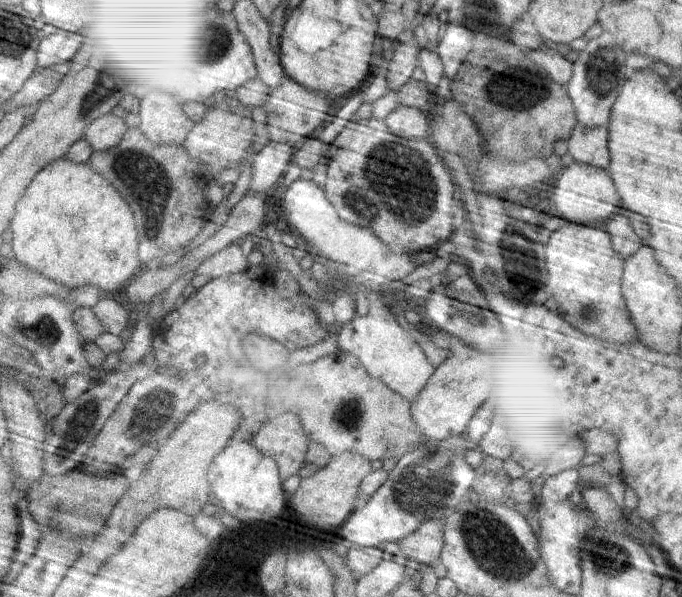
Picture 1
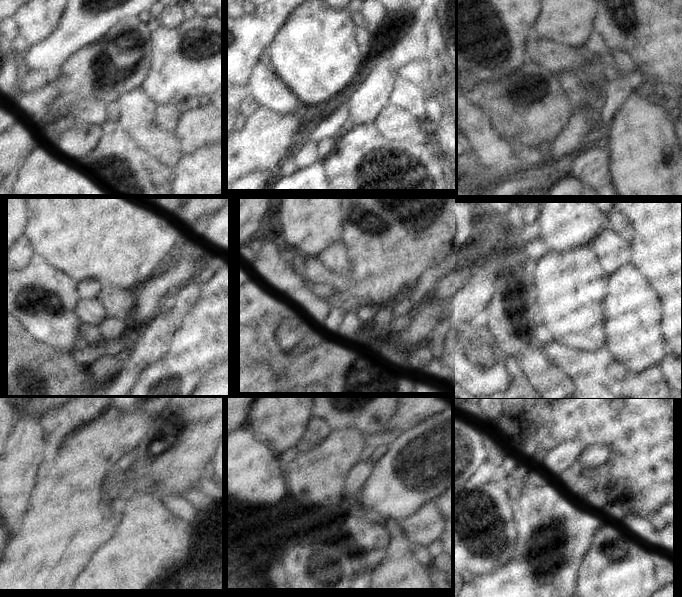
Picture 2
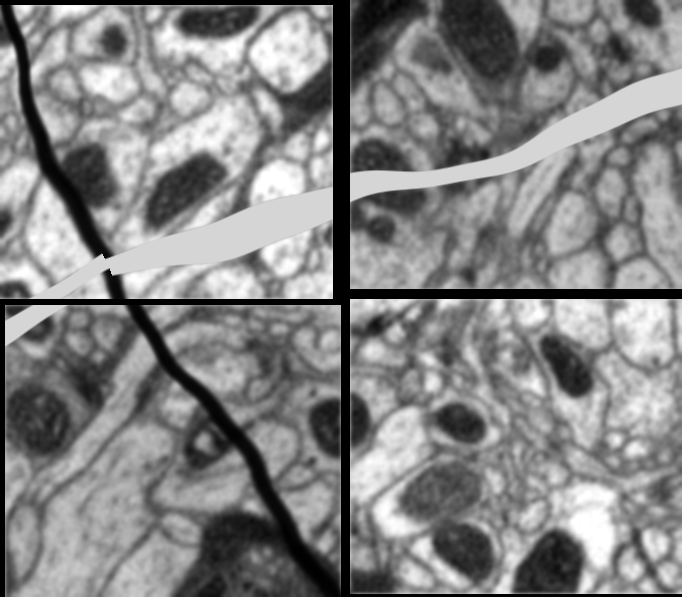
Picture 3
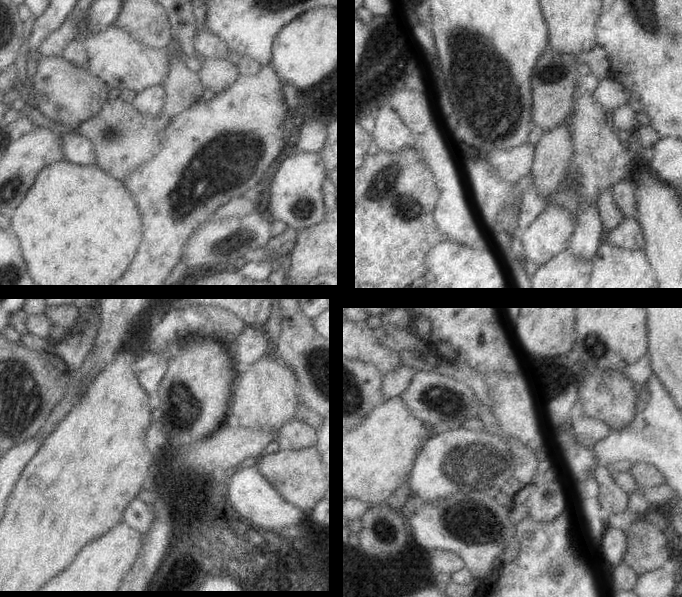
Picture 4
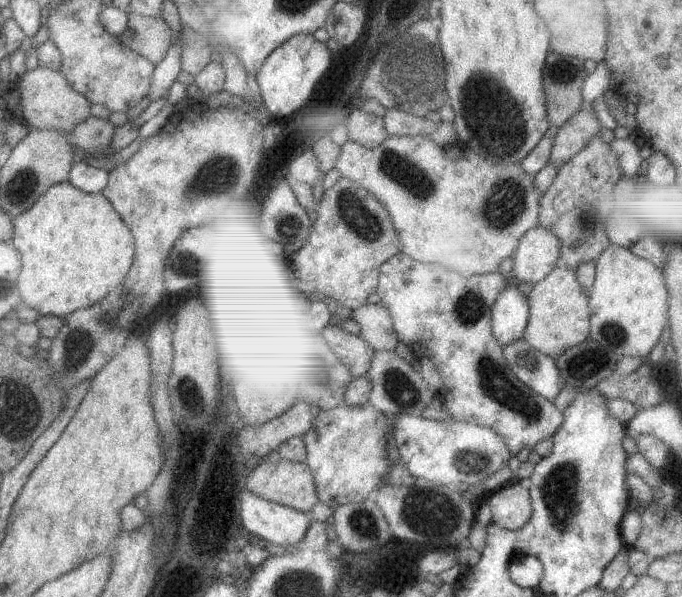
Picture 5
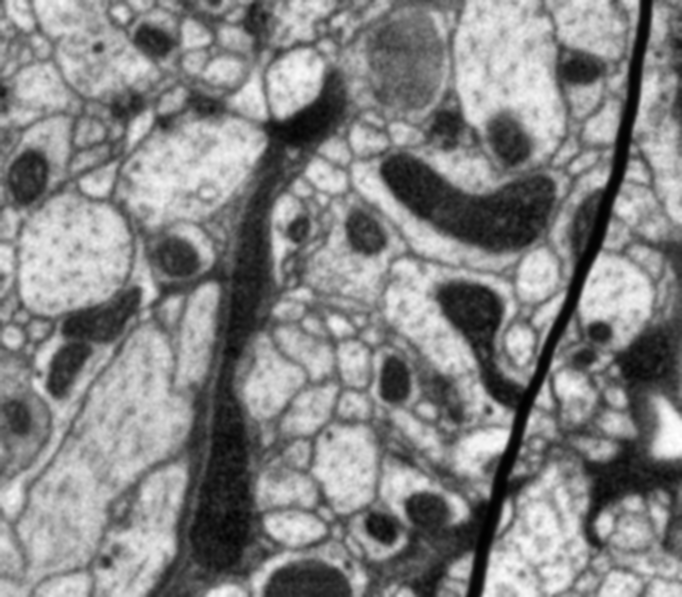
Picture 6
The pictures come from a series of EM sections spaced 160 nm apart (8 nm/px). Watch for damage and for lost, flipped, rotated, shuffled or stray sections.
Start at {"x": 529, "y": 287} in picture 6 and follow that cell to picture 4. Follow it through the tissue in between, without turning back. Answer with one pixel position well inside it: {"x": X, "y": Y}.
{"x": 548, "y": 235}

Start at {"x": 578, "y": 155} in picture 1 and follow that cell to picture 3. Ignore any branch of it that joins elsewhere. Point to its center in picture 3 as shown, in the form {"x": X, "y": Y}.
{"x": 609, "y": 189}

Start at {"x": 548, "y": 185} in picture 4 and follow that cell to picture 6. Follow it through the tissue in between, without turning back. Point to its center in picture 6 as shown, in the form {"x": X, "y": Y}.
{"x": 601, "y": 130}

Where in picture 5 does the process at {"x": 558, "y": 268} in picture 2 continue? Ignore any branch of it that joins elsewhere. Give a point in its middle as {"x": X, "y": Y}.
{"x": 559, "y": 308}

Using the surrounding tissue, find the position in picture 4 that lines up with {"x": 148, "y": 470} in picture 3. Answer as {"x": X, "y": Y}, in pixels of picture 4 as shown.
{"x": 119, "y": 449}

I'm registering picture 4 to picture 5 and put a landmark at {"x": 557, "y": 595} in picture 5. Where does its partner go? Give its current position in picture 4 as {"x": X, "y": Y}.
{"x": 587, "y": 595}

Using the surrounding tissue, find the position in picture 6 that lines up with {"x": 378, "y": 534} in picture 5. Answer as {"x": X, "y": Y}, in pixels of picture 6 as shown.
{"x": 392, "y": 538}

